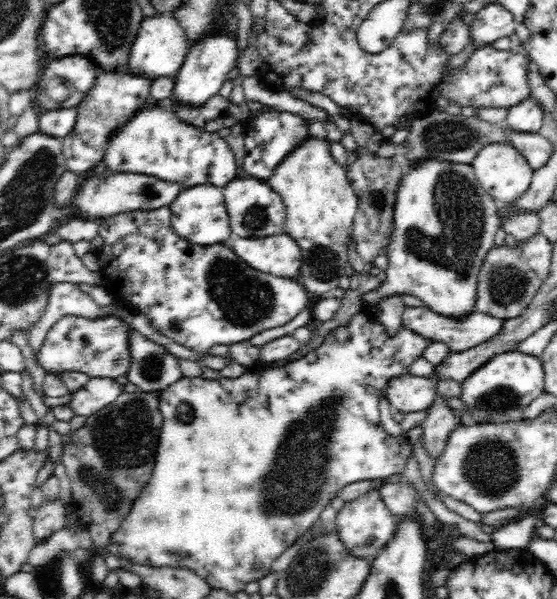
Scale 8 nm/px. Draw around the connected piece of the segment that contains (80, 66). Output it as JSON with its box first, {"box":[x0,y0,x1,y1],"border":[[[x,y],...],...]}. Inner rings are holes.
{"box":[35,53,101,110],"border":[[[74,53],[69,56],[55,58],[55,62],[47,64],[40,74],[39,83],[35,85],[35,101],[46,110],[77,108],[86,94],[92,90],[96,78],[101,74],[100,65],[88,56],[88,53]],[[49,82],[73,85],[73,92],[66,100],[49,98],[51,86]]]}

